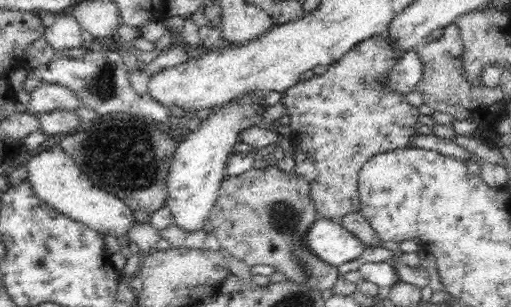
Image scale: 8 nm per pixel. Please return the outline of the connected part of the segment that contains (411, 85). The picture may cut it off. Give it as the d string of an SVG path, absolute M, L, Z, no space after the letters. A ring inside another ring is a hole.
M413 50L406 51L399 62L386 74L384 87L406 95L416 90L421 75L422 64L418 54Z

